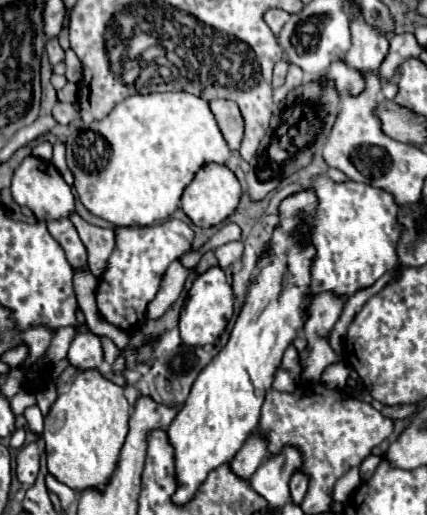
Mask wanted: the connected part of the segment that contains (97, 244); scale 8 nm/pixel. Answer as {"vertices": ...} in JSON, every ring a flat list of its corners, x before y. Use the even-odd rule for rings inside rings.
{"vertices":[[80,215,70,217,74,227,78,229,80,239,84,241,86,249,88,249,88,265,90,271,96,279,100,279,100,275,106,271,108,267,108,259,114,251,116,245,116,233,112,229,102,229,102,227,94,227,90,223,86,223]]}

